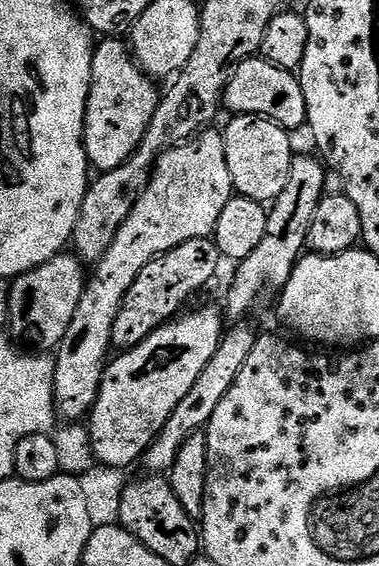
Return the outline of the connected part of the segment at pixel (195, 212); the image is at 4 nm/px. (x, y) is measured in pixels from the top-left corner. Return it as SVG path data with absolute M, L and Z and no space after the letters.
M208 129L164 151L155 160L147 189L141 193L137 205L133 205L129 217L125 217L125 225L117 229L113 245L94 264L95 272L90 272L77 313L73 313L73 321L69 321L69 329L57 348L55 409L60 420L83 421L90 416L113 351L113 325L129 289L133 289L133 281L137 281L137 273L149 261L169 249L177 249L177 245L185 245L185 241L214 236L217 221L232 197L225 141L218 130Z

